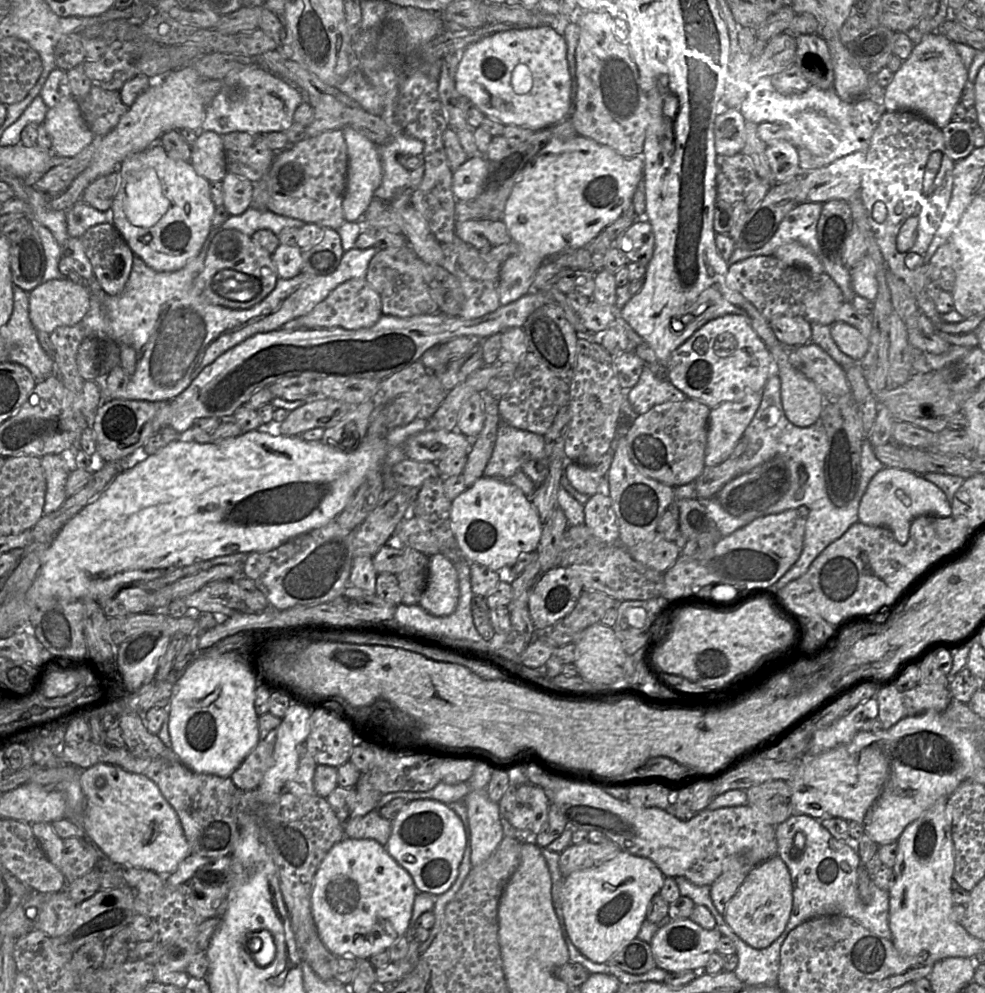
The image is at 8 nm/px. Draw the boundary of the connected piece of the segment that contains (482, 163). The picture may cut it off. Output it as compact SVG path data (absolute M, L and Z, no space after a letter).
M484 155L469 157L453 172L453 193L457 201L474 200L489 174L490 161Z

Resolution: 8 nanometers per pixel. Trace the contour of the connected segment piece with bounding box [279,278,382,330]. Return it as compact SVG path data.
M365 278L350 279L337 286L310 312L285 323L283 330L309 330L339 327L356 330L373 326L382 315L381 298Z

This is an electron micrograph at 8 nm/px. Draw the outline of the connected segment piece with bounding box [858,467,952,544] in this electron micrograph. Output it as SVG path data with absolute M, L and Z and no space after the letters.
M885 467L870 481L859 506L859 522L889 528L896 540L905 544L909 539L912 521L922 515L952 516L951 502L946 494L923 475L910 470Z

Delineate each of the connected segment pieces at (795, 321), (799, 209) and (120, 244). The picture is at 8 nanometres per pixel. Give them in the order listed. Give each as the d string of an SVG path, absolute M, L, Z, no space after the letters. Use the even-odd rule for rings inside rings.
M778 316L768 319L777 339L784 345L799 346L811 342L811 323L799 316Z
M805 200L797 204L782 220L771 240L764 246L757 248L756 256L770 256L773 255L774 251L781 245L791 242L798 242L810 249L815 255L818 256L818 258L826 257L820 242L820 215L823 204L824 203L811 202L809 200Z
M107 222L89 228L80 239L102 290L110 296L120 294L131 274L134 258L127 242Z

